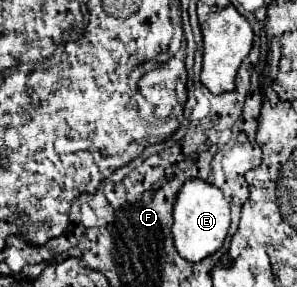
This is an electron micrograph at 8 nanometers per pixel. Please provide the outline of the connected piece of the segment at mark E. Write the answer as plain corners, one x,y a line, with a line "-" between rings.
187,181
173,207
173,241
179,251
179,255
191,263
199,263
221,249
227,231
229,231
229,203
225,201
223,193
205,181

